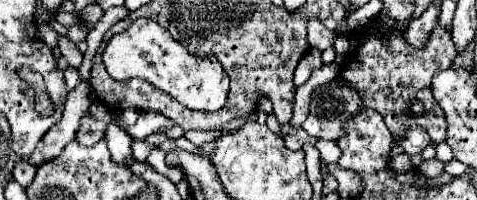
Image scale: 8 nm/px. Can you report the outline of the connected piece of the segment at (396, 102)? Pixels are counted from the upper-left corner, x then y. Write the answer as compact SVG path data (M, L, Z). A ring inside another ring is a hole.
M374 20L370 30L362 30L356 34L358 34L356 40L360 46L356 49L354 58L341 70L341 75L356 92L360 92L364 106L376 110L384 118L392 136L398 140L406 130L404 126L408 124L408 118L404 116L404 102L410 102L412 98L416 98L424 104L426 112L428 110L436 112L436 116L422 116L418 124L430 134L434 144L444 142L446 140L446 118L430 92L430 82L436 70L450 68L456 58L456 46L452 42L450 30L438 24L432 30L422 50L416 50L414 46L410 46L402 30L384 28L382 20ZM382 40L388 40L388 46Z

